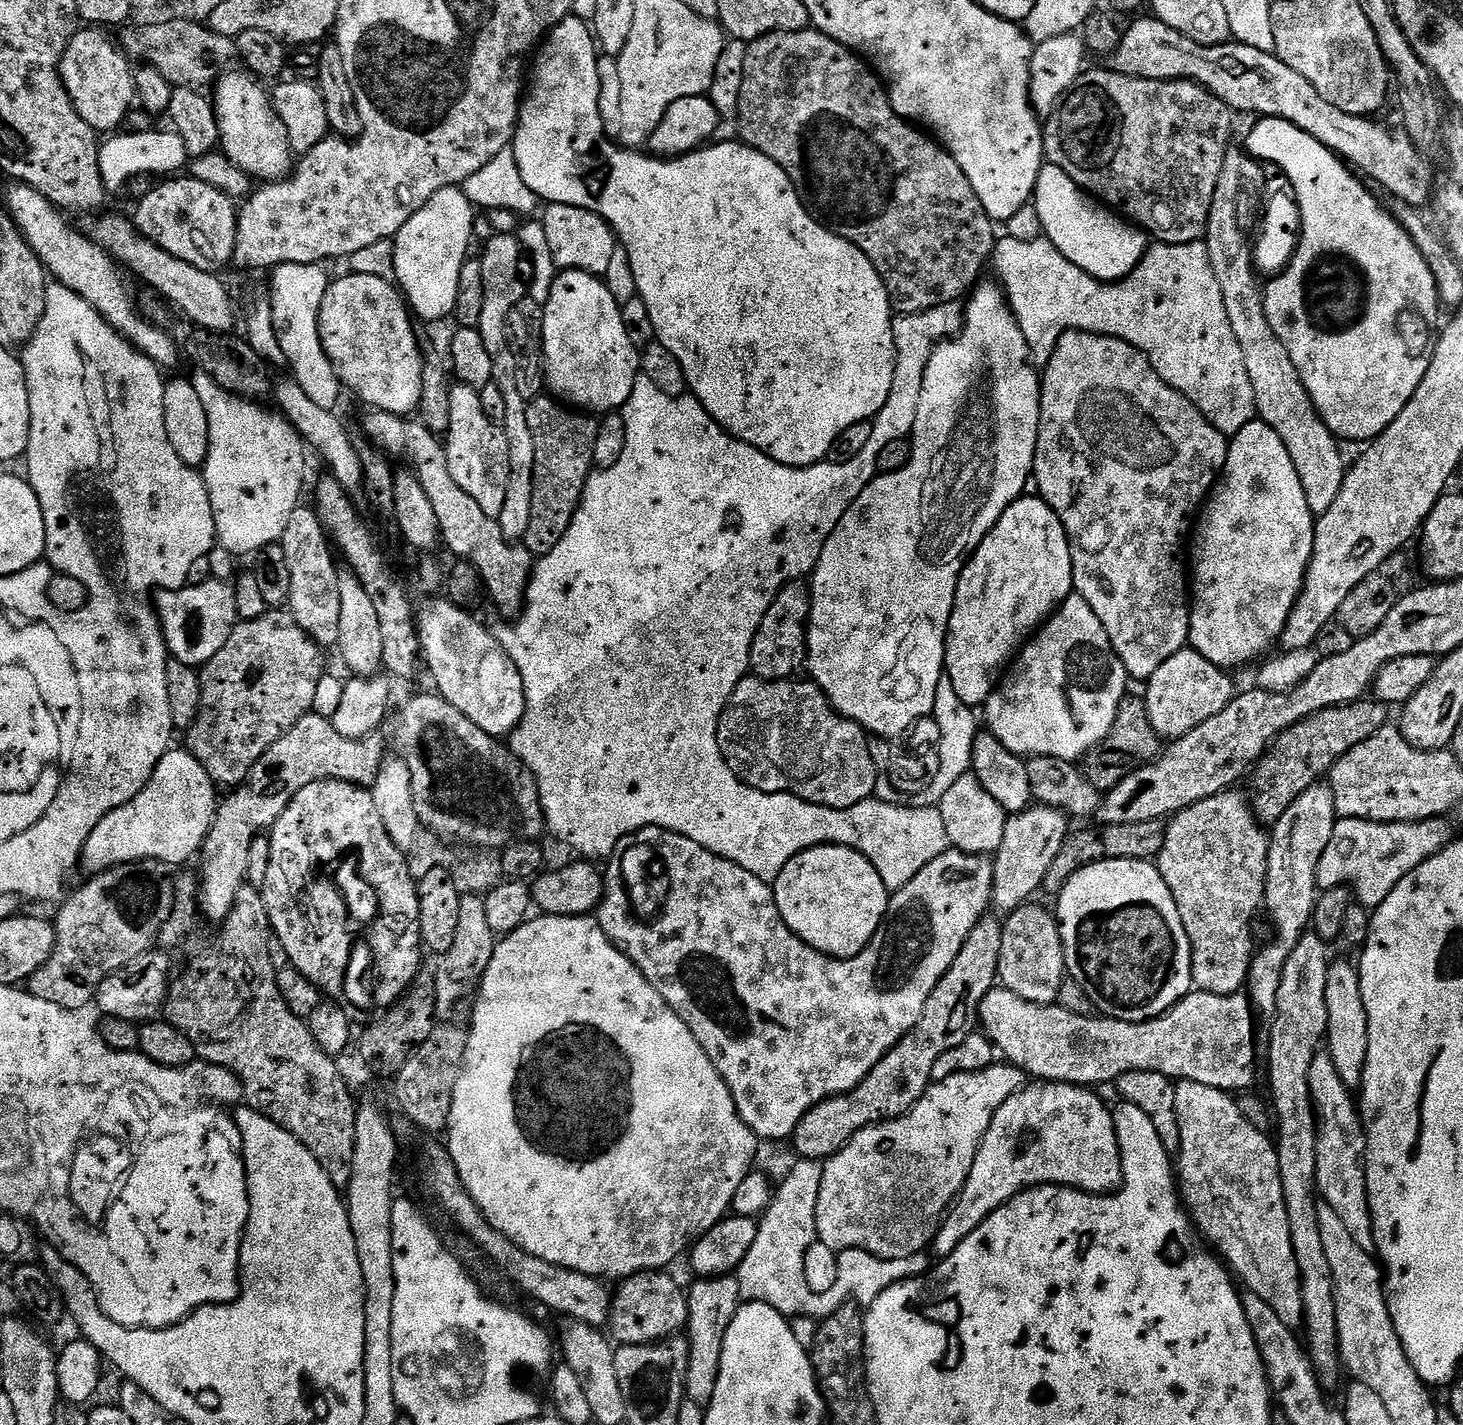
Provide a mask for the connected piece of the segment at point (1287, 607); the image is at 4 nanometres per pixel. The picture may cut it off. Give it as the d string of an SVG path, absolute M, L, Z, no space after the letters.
M1262 419L1251 420L1242 430L1238 430L1235 436L1228 442L1228 457L1224 463L1222 479L1212 489L1198 519L1194 524L1194 531L1190 536L1190 630L1188 631L1188 644L1202 658L1214 662L1214 666L1225 670L1240 668L1251 660L1259 658L1263 652L1268 652L1275 645L1281 634L1284 633L1286 622L1294 610L1294 606L1300 597L1300 591L1304 585L1304 579L1308 573L1308 567L1312 561L1314 550L1314 534L1316 533L1316 520L1312 515L1310 506L1306 506L1306 494L1304 480L1294 470L1294 462L1290 462L1290 450L1286 450L1286 442L1278 438L1278 434L1270 425Z

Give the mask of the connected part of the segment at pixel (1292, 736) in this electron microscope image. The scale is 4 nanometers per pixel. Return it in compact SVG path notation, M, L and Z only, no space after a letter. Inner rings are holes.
M1365 698L1327 708L1290 726L1290 730L1281 734L1251 769L1250 803L1257 820L1265 826L1275 826L1291 804L1306 790L1310 790L1310 786L1327 777L1332 767L1348 751L1390 724L1388 712L1389 705L1375 698Z

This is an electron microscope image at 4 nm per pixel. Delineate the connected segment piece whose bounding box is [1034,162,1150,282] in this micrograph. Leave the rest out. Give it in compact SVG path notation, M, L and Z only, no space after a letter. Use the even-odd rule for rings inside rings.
M1046 162L1040 167L1034 205L1041 219L1043 235L1063 256L1070 258L1078 270L1086 270L1086 274L1096 280L1125 280L1149 250L1150 237L1143 228L1136 227L1107 204L1079 188L1066 170L1053 164Z

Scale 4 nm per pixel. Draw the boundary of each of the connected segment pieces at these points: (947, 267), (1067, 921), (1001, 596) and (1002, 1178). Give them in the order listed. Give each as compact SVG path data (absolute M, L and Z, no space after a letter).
M811 27L803 28L801 32L771 32L751 41L745 48L748 49L744 52L744 69L740 72L740 114L738 114L740 140L748 147L766 154L766 158L778 162L778 166L786 170L790 182L796 187L796 192L803 200L805 208L824 227L837 232L839 236L858 246L858 250L862 250L862 254L870 258L874 270L878 270L886 286L890 302L897 313L913 316L919 312L934 310L943 304L963 301L977 287L981 279L980 271L987 264L989 267L996 250L998 233L992 229L995 228L994 222L986 214L982 202L978 202L974 186L970 186L966 174L962 174L962 166L954 162L952 155L944 149L944 145L931 135L925 134L917 125L903 120L894 110L894 106L890 106L888 89L884 81L861 57L826 34Z
M1103 860L1097 864L1086 866L1066 882L1066 886L1058 893L1060 900L1054 907L1054 915L1060 925L1060 937L1064 943L1064 966L1067 975L1090 994L1090 998L1096 1003L1097 1009L1105 1017L1114 1020L1125 1020L1126 1022L1142 1022L1143 1020L1154 1020L1156 1017L1169 1012L1175 1004L1193 991L1192 983L1192 947L1190 938L1182 926L1182 914L1178 914L1178 906L1174 902L1174 894L1170 894L1170 886L1162 878L1160 869L1155 863L1147 860Z
M1039 495L1021 496L1004 511L988 537L976 547L976 553L970 557L958 578L944 651L944 670L958 698L974 710L979 709L979 704L980 707L987 705L1020 649L1073 592L1068 535L1058 514L1054 514L1052 507Z
M1032 1082L1020 1089L994 1114L990 1126L980 1143L974 1166L966 1178L964 1188L949 1208L940 1229L936 1231L930 1245L930 1252L936 1258L954 1254L978 1226L992 1212L1003 1204L1013 1200L1020 1192L1029 1188L1038 1188L1045 1184L1054 1184L1065 1188L1077 1188L1089 1194L1112 1194L1121 1187L1124 1178L1124 1167L1120 1161L1120 1147L1116 1137L1116 1118L1111 1107L1107 1108L1093 1089L1079 1084L1053 1084L1051 1082Z

